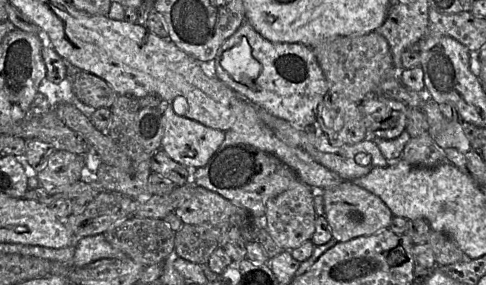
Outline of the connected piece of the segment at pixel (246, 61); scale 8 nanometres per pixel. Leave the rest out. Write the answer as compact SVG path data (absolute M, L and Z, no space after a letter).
M245 18L241 26L222 44L214 64L215 75L255 106L288 121L296 129L314 132L312 126L322 126L319 105L330 89L311 47L303 43L272 42L257 32Z

